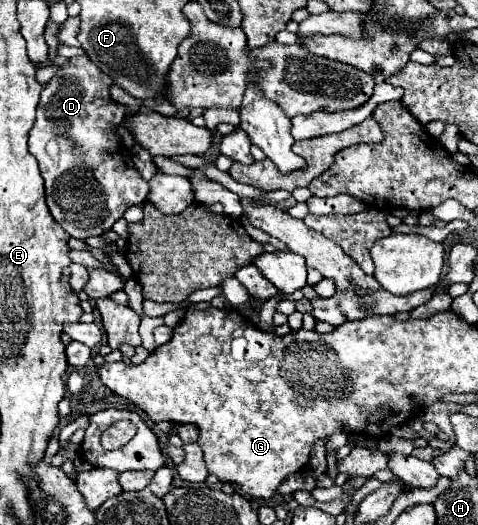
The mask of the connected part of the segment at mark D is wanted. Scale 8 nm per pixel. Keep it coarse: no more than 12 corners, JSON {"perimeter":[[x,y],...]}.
{"perimeter":[[87,55],[43,87],[29,151],[53,219],[111,231],[149,183]]}

